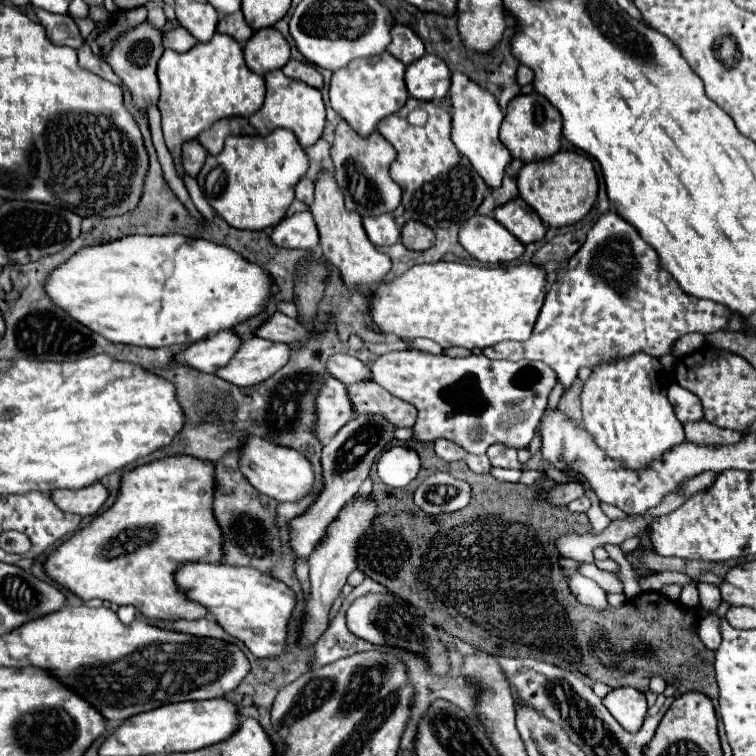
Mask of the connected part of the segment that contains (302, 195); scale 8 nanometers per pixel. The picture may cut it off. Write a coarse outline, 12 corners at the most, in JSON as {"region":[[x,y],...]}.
{"region":[[301,178],[295,198],[311,204],[315,182]]}

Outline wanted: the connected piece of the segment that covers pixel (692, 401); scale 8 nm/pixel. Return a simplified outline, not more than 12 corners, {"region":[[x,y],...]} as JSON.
{"region":[[679,384],[667,388],[667,398],[681,424],[703,420],[703,406]]}

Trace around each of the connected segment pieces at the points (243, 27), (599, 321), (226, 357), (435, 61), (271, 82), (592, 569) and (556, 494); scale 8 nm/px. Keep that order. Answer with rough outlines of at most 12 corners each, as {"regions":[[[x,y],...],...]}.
{"regions":[[[243,12],[223,14],[217,32],[233,36],[239,44],[251,38],[253,28]],[[603,214],[525,342],[567,392],[581,368],[661,358],[727,310],[683,294],[655,250]],[[219,332],[191,344],[177,360],[217,372],[239,352],[237,332]],[[425,54],[407,66],[405,84],[417,100],[441,100],[451,72]],[[281,70],[267,96],[249,118],[261,136],[295,132],[303,148],[321,138],[321,92]],[[581,564],[579,572],[597,582],[605,592],[623,592],[615,572],[595,564]],[[569,482],[549,492],[549,502],[567,506],[585,496],[583,482]]]}

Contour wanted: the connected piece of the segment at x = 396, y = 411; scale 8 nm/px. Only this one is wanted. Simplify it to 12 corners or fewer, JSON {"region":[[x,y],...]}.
{"region":[[375,382],[349,386],[355,414],[413,426],[417,408]]}

